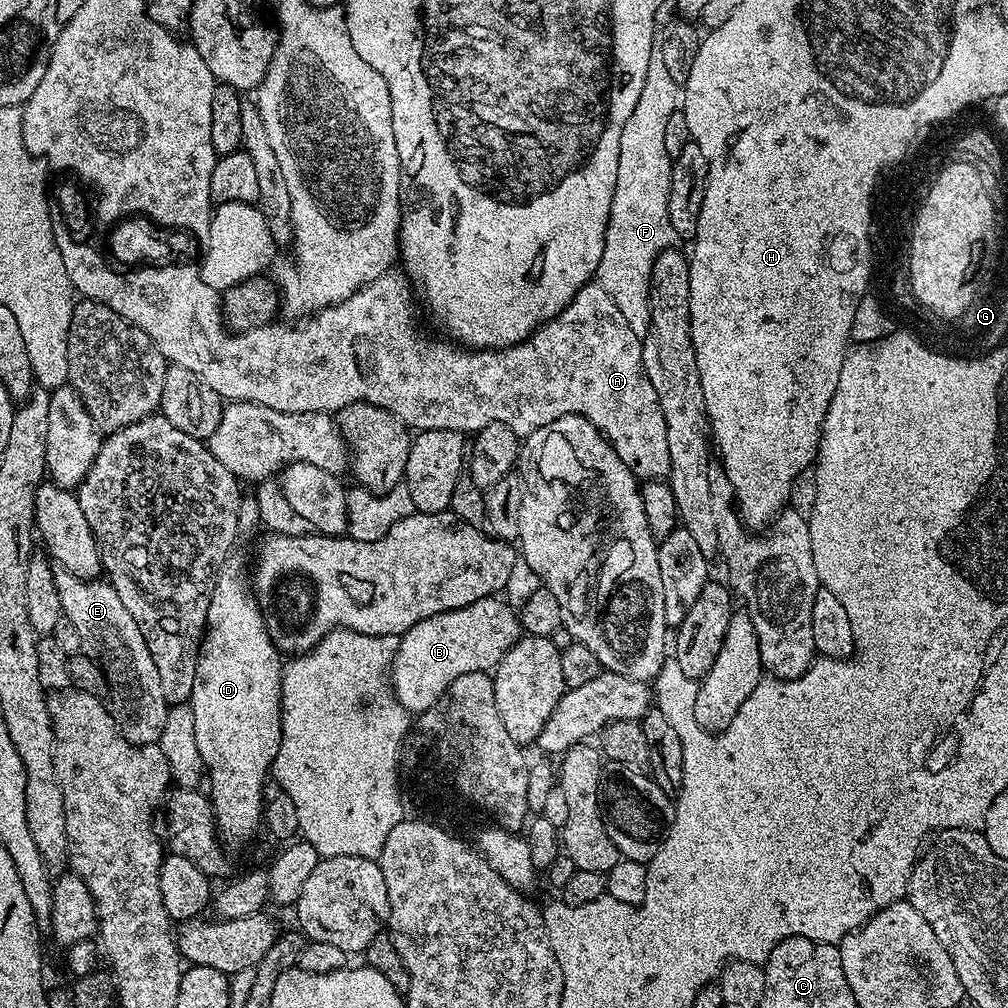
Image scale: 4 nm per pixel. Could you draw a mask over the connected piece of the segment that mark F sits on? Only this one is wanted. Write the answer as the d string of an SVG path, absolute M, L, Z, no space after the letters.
M660 53L650 56L642 94L634 106L634 114L630 114L630 118L626 118L626 126L622 126L618 182L614 186L614 198L608 215L602 262L595 275L602 290L614 298L614 306L622 310L630 330L640 337L644 337L650 326L648 295L654 262L674 244L668 213L673 159L666 154L665 127L670 114L681 107L682 88L674 82L674 78L670 78L664 59L660 60Z

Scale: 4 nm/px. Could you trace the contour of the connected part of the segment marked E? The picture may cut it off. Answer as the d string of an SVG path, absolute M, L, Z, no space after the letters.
M60 570L56 572L56 585L62 598L63 619L74 622L78 629L80 651L94 658L106 674L106 700L116 728L131 744L157 743L166 726L170 705L162 694L158 666L154 666L154 658L150 658L150 650L146 646L146 638L142 638L142 630L138 630L138 622L134 622L130 610L122 606L122 598L118 598L107 582L79 580L77 576Z

